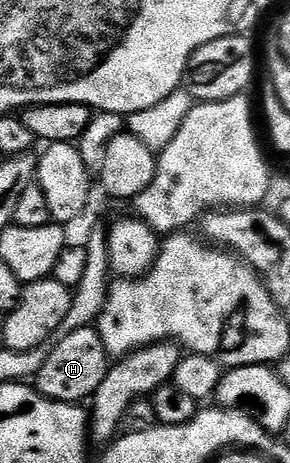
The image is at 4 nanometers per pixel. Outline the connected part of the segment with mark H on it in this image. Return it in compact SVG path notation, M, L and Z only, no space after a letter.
M89 326L68 332L52 350L47 353L44 365L34 377L34 387L46 398L80 404L84 400L91 401L96 395L98 386L106 378L110 367L110 357L106 346L102 342L99 331Z

